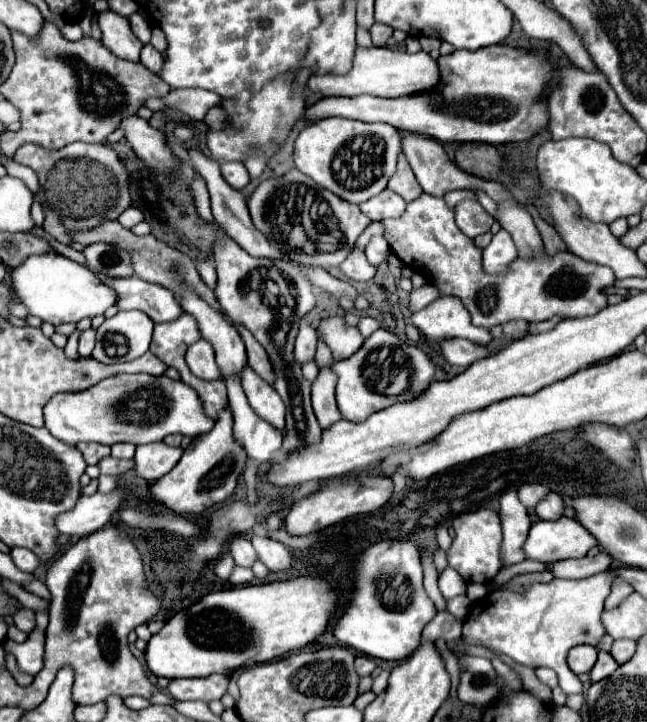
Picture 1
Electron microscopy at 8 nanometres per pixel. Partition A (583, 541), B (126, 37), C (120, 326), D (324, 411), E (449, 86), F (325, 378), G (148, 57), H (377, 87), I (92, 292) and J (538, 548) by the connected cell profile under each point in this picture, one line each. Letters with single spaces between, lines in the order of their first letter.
A J
B
C
D F
E
G
H
I

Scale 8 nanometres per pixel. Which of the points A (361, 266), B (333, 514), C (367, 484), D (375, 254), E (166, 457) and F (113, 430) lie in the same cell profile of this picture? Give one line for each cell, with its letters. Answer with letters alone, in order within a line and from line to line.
A
B C
D
E
F

